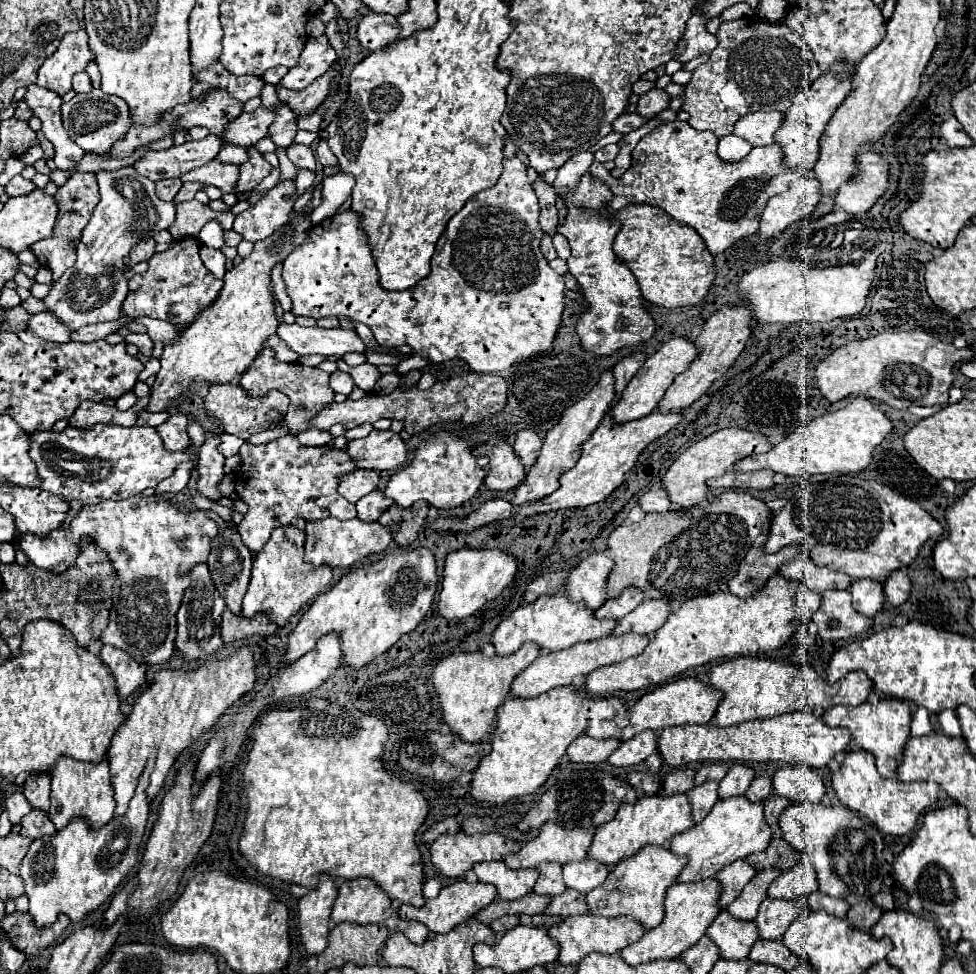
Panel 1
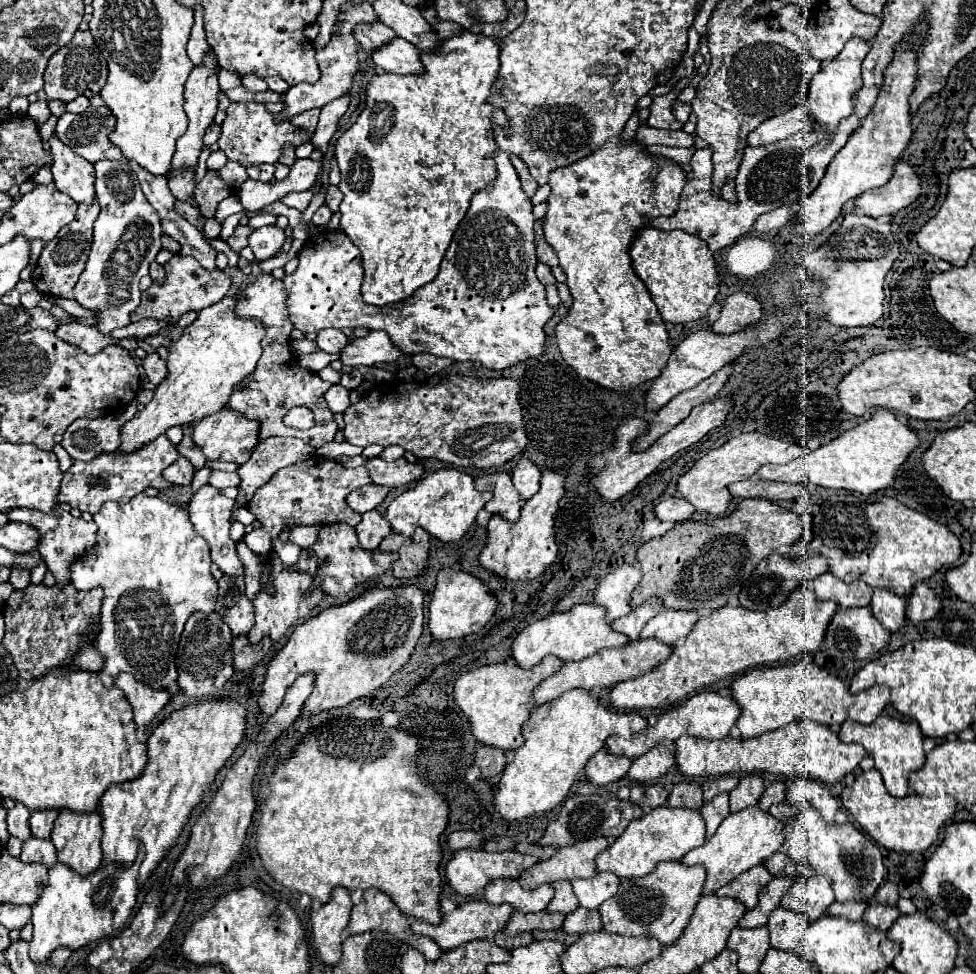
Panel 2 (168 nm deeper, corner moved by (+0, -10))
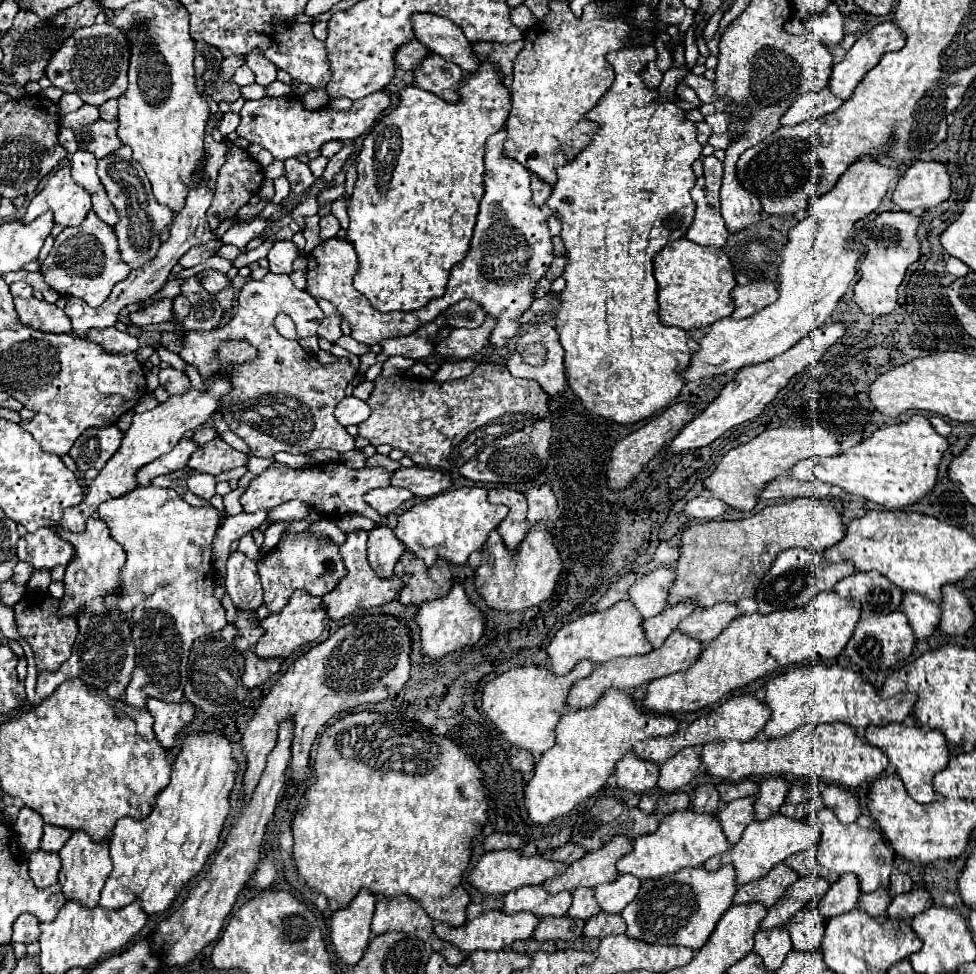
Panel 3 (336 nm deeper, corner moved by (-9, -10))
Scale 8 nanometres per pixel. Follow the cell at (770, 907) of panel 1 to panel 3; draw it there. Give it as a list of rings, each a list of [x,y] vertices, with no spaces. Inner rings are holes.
[[[804,907],[790,919],[786,929],[790,931],[790,939],[796,951],[820,951],[826,919],[818,909]]]

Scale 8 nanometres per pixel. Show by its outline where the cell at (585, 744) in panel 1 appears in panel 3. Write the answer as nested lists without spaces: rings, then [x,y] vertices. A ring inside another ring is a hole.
[[[630,753],[622,761],[618,761],[614,777],[620,789],[634,791],[634,793],[646,793],[656,787],[658,771],[660,767],[656,763],[642,761],[634,753]]]

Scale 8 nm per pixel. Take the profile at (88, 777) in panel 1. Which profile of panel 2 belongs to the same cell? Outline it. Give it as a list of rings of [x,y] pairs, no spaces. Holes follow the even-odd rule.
[[[99,807],[89,813],[75,813],[71,809],[61,809],[55,823],[53,823],[53,835],[51,841],[57,847],[57,861],[67,863],[81,875],[93,873],[103,859],[101,851],[101,813]]]

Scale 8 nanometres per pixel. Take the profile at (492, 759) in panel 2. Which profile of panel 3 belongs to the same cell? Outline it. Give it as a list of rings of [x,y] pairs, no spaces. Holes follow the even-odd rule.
[[[520,751],[516,757],[512,757],[510,759],[512,761],[512,767],[516,769],[516,771],[522,771],[522,773],[532,773],[534,771],[534,763],[536,763],[536,757],[534,755],[530,755],[528,751]]]

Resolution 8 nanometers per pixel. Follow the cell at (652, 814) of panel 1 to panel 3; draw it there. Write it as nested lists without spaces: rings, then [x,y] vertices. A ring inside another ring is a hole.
[[[684,809],[684,811],[670,813],[660,823],[656,833],[634,839],[632,847],[634,847],[632,853],[628,853],[618,861],[618,873],[630,873],[644,881],[644,879],[658,879],[662,875],[676,873],[684,867],[702,867],[706,859],[728,851],[730,843],[726,841],[726,835],[716,815],[704,815],[704,813],[694,813],[690,809]]]

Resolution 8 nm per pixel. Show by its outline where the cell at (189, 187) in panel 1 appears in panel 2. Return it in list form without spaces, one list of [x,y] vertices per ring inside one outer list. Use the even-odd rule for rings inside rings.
[[[207,171],[205,179],[195,187],[195,201],[199,203],[203,217],[213,217],[217,203],[231,195],[231,189],[217,177],[215,171]]]

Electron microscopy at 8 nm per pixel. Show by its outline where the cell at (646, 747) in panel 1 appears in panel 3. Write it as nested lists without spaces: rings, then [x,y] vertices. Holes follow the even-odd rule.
[[[702,745],[682,749],[674,759],[668,759],[666,763],[662,763],[658,787],[664,791],[676,791],[686,783],[690,783],[702,765],[700,751],[702,751]]]

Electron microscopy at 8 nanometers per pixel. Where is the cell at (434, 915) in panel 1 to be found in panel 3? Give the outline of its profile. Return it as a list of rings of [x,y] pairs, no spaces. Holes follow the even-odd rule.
[[[488,911],[488,913],[482,913],[478,919],[464,923],[462,927],[450,927],[446,923],[438,923],[434,927],[434,931],[442,941],[448,941],[448,943],[456,945],[464,953],[472,953],[472,951],[478,951],[478,949],[500,951],[500,949],[506,949],[508,945],[512,945],[518,939],[532,939],[532,933],[534,933],[536,925],[538,925],[538,917],[530,915],[526,911],[522,911],[518,915],[506,915],[504,911]]]

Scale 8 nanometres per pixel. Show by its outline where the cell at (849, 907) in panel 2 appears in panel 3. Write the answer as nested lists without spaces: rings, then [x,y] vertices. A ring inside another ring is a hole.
[[[886,887],[876,889],[874,893],[862,893],[858,901],[858,909],[864,909],[868,915],[886,915],[888,905],[892,903],[892,897]]]

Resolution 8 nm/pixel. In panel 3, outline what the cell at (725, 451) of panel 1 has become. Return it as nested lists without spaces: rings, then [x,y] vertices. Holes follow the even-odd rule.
[[[818,423],[812,427],[768,429],[758,437],[754,437],[752,441],[730,449],[722,457],[714,473],[704,481],[704,487],[712,491],[712,495],[718,495],[718,499],[728,503],[730,507],[740,511],[752,511],[758,503],[760,491],[776,477],[788,473],[788,469],[798,461],[804,461],[810,457],[834,457],[840,453],[842,449],[840,449],[838,437]]]

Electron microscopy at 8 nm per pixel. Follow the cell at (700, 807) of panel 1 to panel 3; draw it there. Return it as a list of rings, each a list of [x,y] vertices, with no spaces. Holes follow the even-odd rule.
[[[754,797],[730,801],[726,805],[726,809],[722,809],[718,813],[718,819],[720,819],[720,825],[722,825],[728,841],[732,845],[738,843],[744,829],[754,821]]]

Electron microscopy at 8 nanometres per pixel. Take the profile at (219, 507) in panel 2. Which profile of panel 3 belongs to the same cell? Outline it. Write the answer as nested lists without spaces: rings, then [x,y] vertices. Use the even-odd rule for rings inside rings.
[[[236,551],[228,557],[226,591],[238,611],[256,611],[262,605],[262,587],[258,583],[256,561]]]

